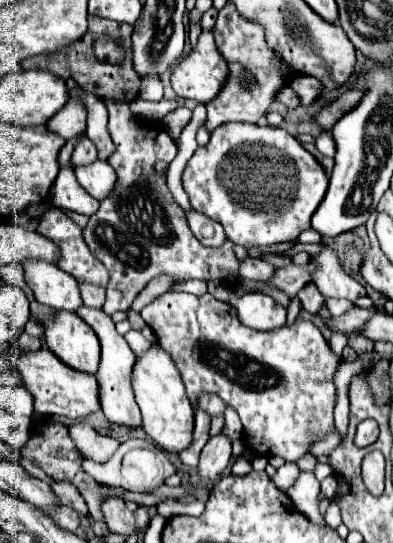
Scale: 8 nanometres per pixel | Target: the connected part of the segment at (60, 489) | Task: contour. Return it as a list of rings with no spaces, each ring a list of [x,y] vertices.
[[[57,481],[57,483],[51,485],[51,489],[53,489],[53,493],[61,499],[63,505],[67,505],[67,507],[83,513],[83,515],[87,515],[87,503],[83,501],[83,497],[81,497],[81,493],[75,489],[75,485]]]

